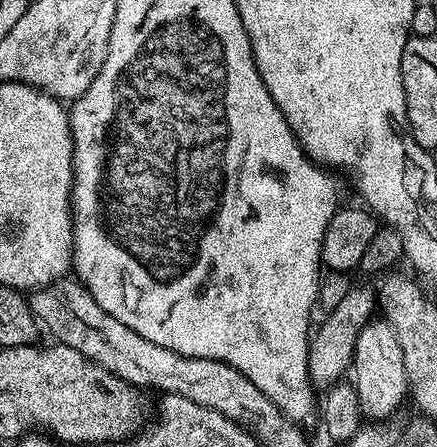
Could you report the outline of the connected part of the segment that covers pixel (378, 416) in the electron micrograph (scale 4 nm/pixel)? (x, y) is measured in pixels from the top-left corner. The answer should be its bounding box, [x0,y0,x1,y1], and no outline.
[352,318,408,421]

